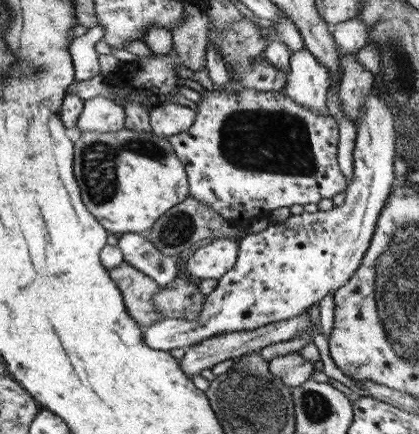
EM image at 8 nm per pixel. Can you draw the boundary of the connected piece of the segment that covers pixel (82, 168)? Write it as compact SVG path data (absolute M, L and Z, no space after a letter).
M125 128L102 134L82 132L78 140L73 143L73 157L73 176L79 188L81 201L109 233L144 234L166 210L189 197L183 165L165 138L138 134Z

